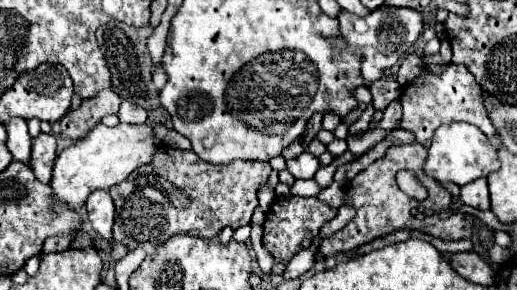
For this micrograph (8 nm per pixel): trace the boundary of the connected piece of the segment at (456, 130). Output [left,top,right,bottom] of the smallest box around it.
[424,123,496,185]

